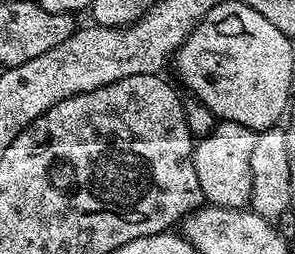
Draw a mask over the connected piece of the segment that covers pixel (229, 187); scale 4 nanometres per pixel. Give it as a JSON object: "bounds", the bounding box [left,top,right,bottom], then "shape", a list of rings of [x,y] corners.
{"bounds":[193,121,256,210],"shape":[[[220,121],[205,137],[195,142],[193,168],[197,168],[197,184],[210,205],[234,210],[244,209],[251,201],[253,176],[249,160],[253,156],[256,131],[236,122]]]}

